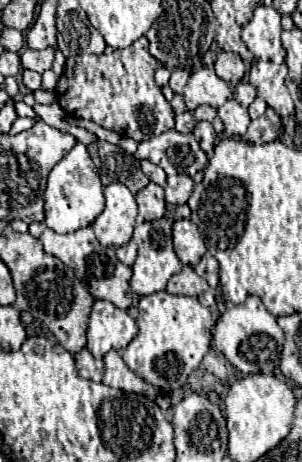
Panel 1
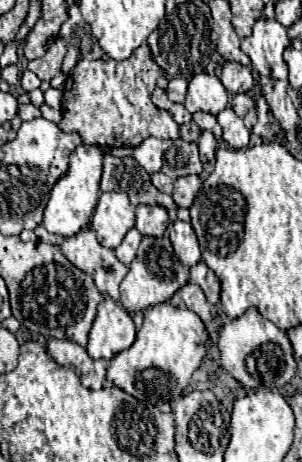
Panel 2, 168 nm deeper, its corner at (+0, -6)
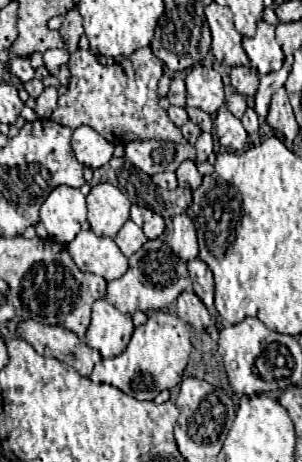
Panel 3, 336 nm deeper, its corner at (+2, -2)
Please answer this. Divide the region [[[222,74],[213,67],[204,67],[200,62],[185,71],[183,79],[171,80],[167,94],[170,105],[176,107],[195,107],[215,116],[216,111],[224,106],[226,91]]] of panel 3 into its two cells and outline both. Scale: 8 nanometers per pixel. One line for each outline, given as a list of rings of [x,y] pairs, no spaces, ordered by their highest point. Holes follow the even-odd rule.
[[[200,62],[185,71],[186,107],[202,109],[215,116],[216,111],[224,106],[226,91],[222,74],[213,67],[204,67]]]
[[[175,77],[171,80],[170,88],[167,94],[170,105],[186,108],[186,85],[184,78]]]

